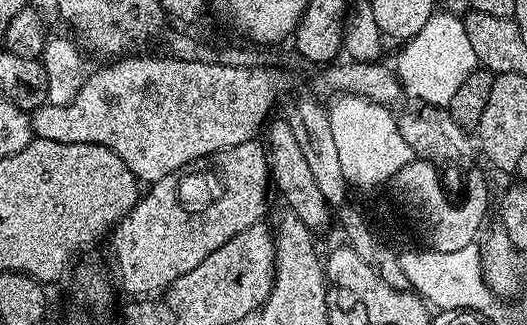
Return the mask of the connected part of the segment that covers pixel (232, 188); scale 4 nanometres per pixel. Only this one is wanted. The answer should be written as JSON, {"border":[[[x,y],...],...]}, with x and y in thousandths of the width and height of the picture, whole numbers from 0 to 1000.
{"border":[[[482,428],[469,440],[454,440],[446,452],[427,462],[417,474],[419,495],[419,557],[410,606],[398,634],[381,655],[370,655],[345,637],[338,612],[340,560],[349,523],[334,520],[309,548],[285,566],[285,582],[277,600],[262,615],[239,655],[226,686],[226,726],[239,742],[252,742],[260,754],[260,908],[271,908],[290,889],[315,886],[324,868],[355,843],[368,822],[378,822],[400,772],[414,760],[423,760],[431,735],[446,735],[454,711],[469,711],[469,698],[490,689],[503,655],[503,615],[510,606],[510,575],[514,588],[514,529],[510,517],[510,477],[501,443],[493,446],[493,431]]]}

